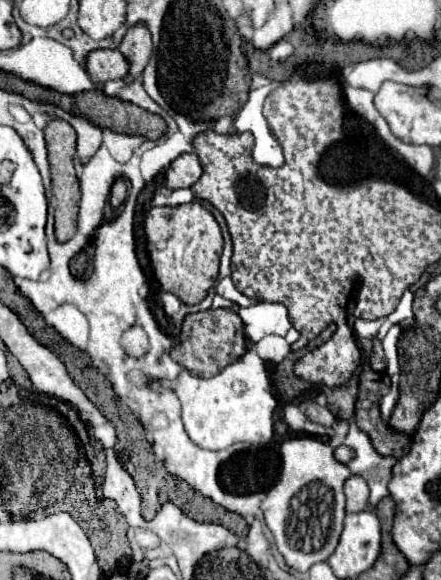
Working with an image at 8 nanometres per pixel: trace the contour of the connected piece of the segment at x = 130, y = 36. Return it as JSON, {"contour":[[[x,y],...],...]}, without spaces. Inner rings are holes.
{"contour":[[[145,23],[133,25],[125,33],[125,37],[123,37],[121,45],[119,45],[119,51],[131,63],[131,69],[129,69],[127,77],[125,77],[125,81],[129,83],[129,81],[133,81],[143,71],[143,67],[147,65],[149,55],[151,55],[151,33],[149,33],[147,25]]]}

